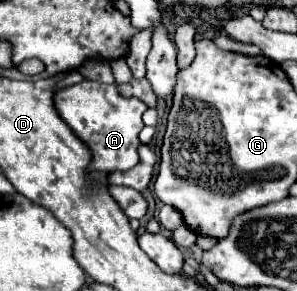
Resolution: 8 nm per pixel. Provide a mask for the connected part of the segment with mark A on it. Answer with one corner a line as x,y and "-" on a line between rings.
81,81
79,85
65,87
55,97
55,107
65,123
77,133
81,141
93,151
91,171
111,173
131,169
137,161
137,147
141,145
139,133
143,129
141,115
147,111
147,105
135,97
119,97
115,85
103,85
97,81

